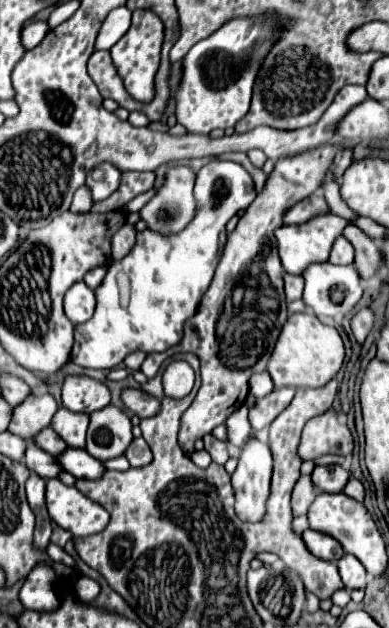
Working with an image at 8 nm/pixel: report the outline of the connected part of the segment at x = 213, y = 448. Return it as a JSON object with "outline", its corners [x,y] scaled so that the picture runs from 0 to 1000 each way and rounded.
{"outline":[[[542,691],[522,694],[522,704],[527,704],[527,717],[542,723],[553,739],[578,739],[589,732],[589,720],[584,720],[584,707],[578,704],[548,697]]]}

